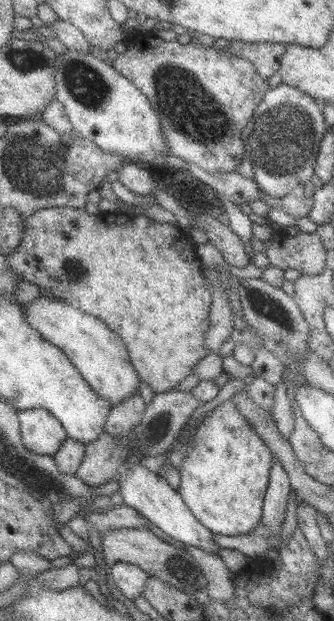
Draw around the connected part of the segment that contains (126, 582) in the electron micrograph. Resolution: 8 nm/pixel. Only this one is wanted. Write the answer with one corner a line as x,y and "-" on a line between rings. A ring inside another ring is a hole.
118,561
108,570
111,573
116,588
122,591
122,594
131,601
141,597
150,575
133,563

